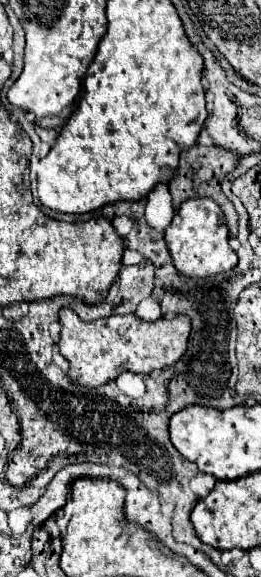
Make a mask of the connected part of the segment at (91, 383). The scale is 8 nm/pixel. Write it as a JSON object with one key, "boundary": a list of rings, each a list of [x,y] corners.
{"boundary":[[[65,307],[59,311],[59,321],[63,325],[59,351],[71,363],[67,375],[71,381],[87,387],[99,387],[111,379],[117,379],[123,371],[145,375],[175,365],[187,351],[187,339],[191,333],[191,319],[185,315],[143,321],[131,313],[85,323],[71,307]]]}

